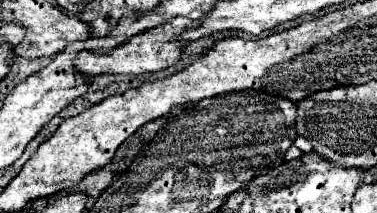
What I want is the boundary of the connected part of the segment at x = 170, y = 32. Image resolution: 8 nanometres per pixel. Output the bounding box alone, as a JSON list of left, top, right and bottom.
[76,17,198,75]

